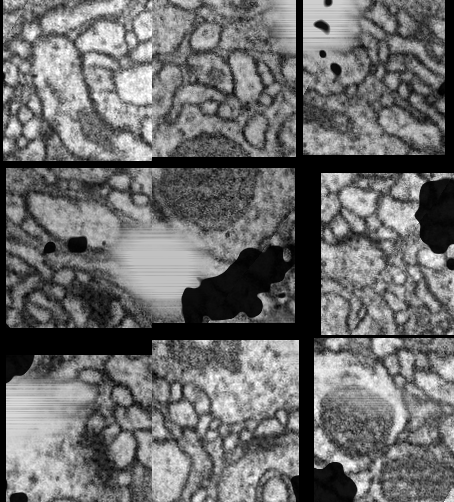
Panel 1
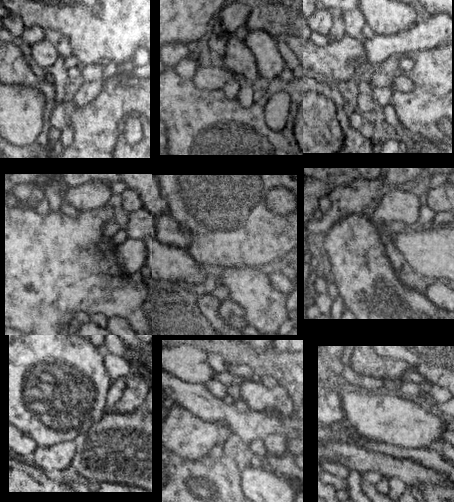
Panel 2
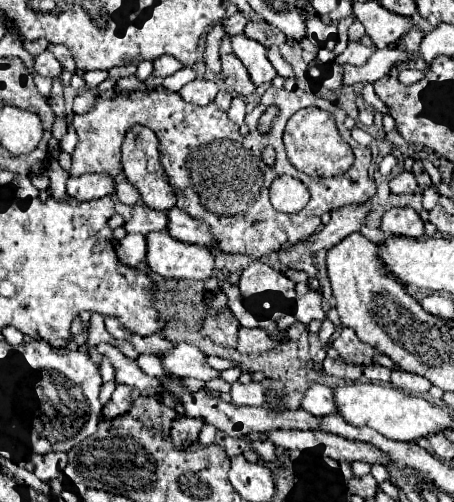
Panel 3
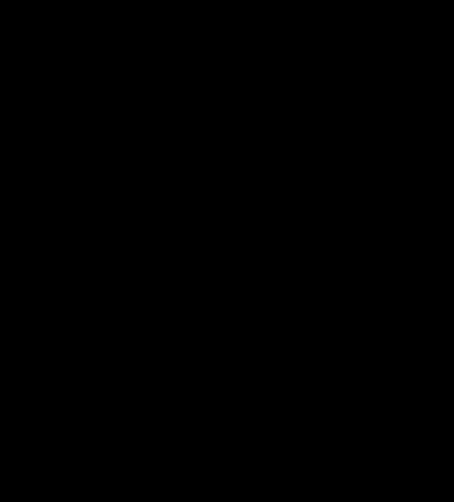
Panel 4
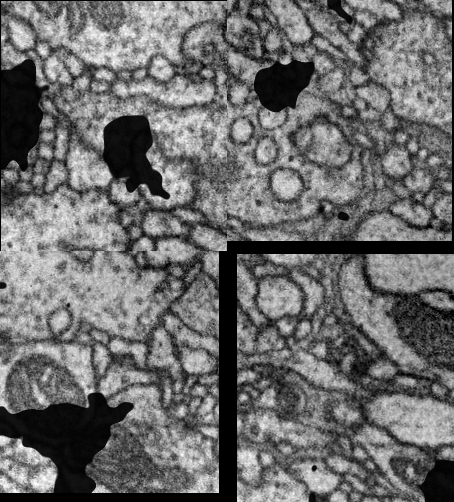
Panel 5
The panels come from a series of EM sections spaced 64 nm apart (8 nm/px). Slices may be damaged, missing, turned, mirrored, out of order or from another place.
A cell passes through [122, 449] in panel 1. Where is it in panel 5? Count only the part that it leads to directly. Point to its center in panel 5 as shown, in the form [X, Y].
[142, 250]

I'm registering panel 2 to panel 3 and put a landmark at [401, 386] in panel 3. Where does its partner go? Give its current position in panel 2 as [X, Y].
[416, 396]

